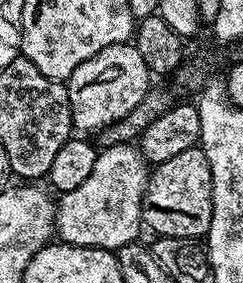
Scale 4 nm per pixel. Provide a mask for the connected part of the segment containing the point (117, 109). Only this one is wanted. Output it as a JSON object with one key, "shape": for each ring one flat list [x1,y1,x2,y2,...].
{"shape":[[125,43,106,47,98,51,98,55,86,59,86,63,78,63,66,84,73,126,77,130,99,131,110,123,118,123,118,119,126,119,131,109,142,103,142,95,150,88,150,74,135,44]]}

